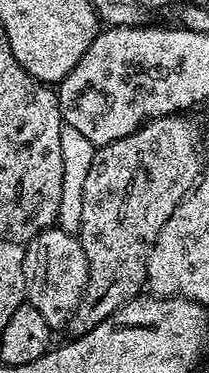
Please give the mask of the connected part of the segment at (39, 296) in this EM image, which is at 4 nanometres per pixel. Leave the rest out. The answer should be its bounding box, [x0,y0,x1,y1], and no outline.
[25,227,89,327]

